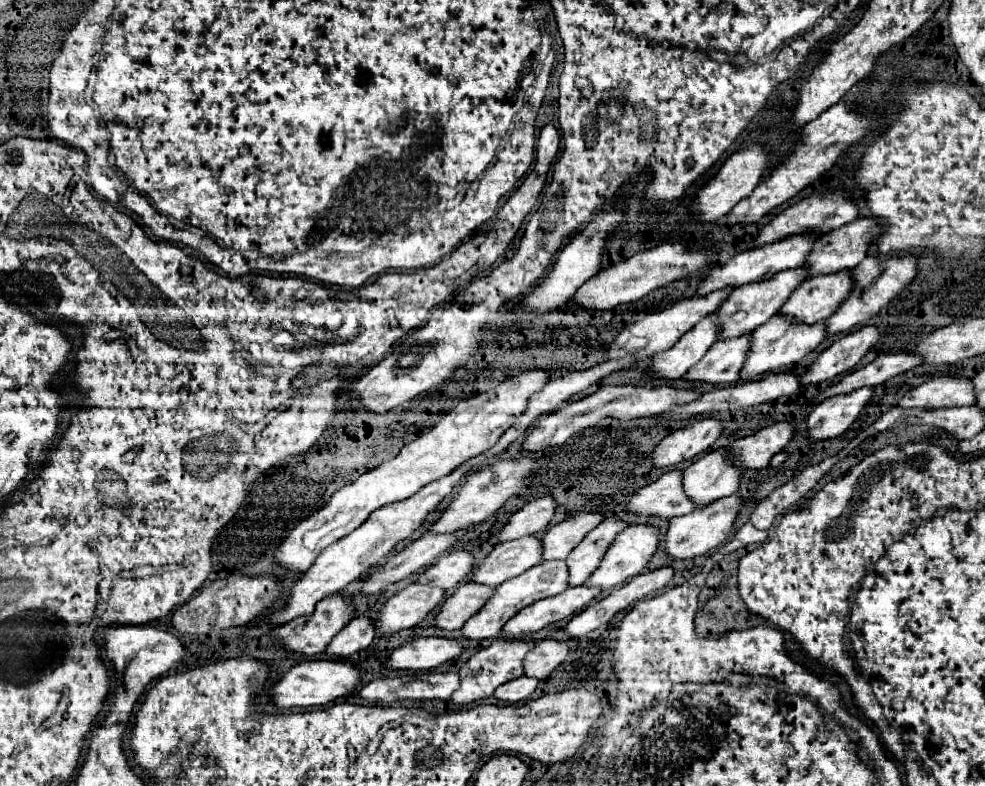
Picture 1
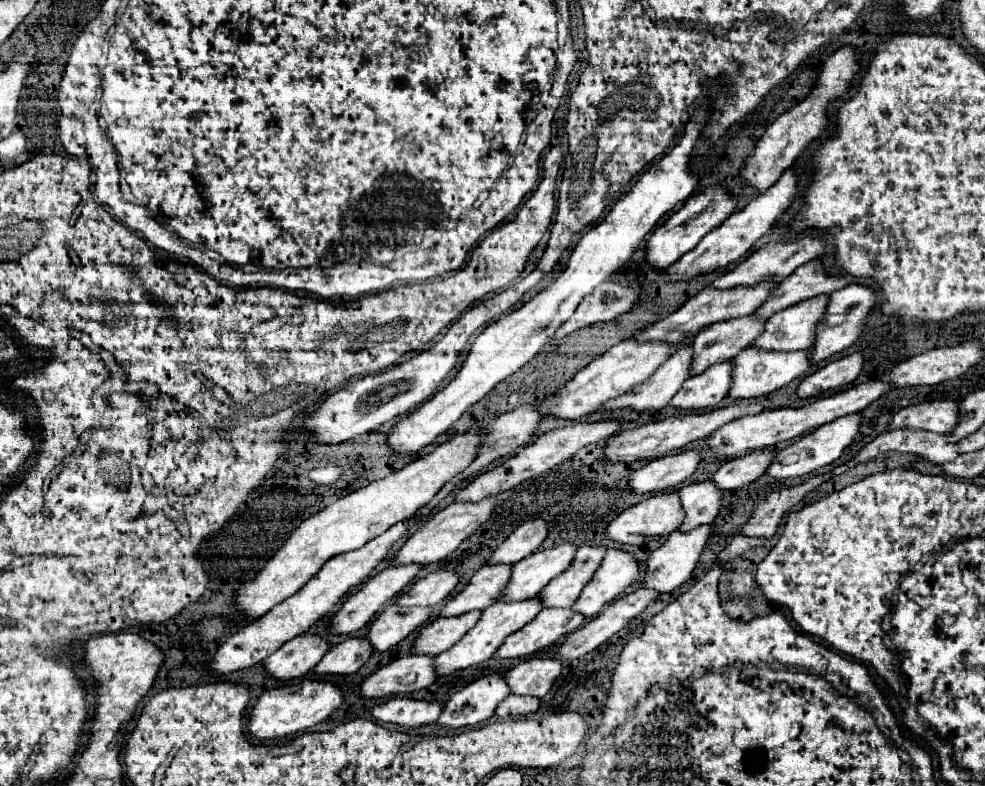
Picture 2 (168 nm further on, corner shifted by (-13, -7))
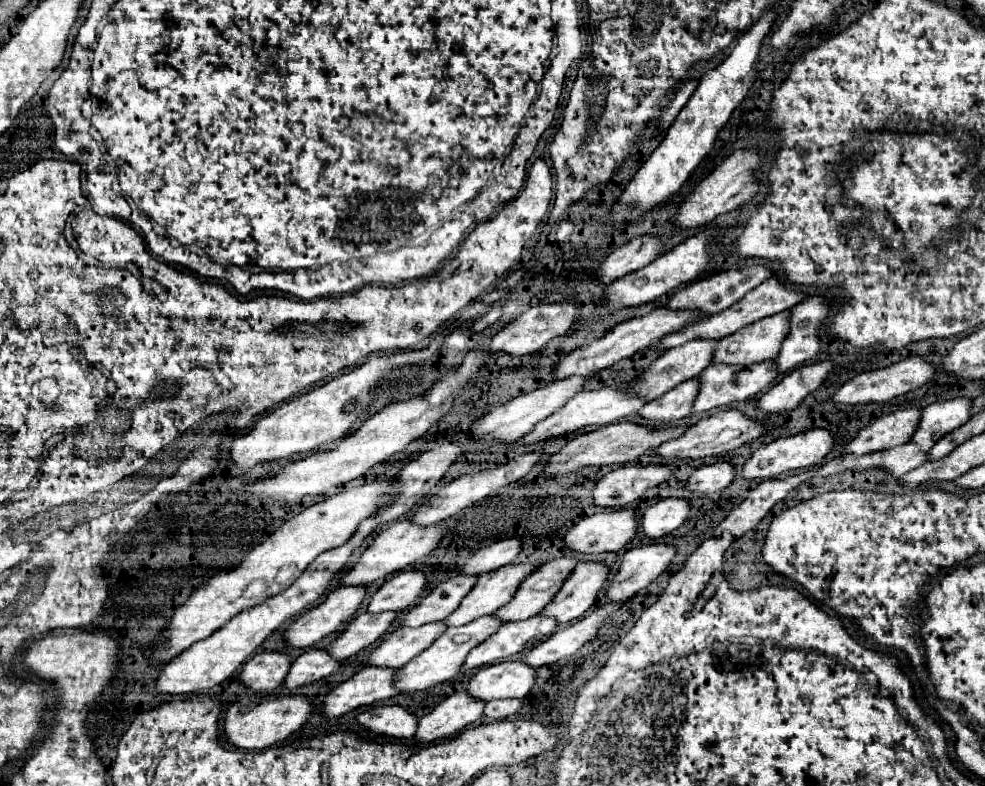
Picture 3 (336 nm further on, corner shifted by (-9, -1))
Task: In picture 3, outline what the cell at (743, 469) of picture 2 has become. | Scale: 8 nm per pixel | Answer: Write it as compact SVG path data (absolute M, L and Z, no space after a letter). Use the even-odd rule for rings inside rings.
M716 462L692 472L686 482L686 490L710 496L714 492L724 490L732 482L732 478L734 478L734 466L728 462Z

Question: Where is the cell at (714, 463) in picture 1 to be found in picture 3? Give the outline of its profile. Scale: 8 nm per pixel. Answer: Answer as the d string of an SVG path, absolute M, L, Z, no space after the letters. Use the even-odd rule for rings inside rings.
M678 498L658 500L646 508L642 522L640 522L640 530L650 540L662 538L674 532L686 520L688 512L690 508L686 500L678 500Z

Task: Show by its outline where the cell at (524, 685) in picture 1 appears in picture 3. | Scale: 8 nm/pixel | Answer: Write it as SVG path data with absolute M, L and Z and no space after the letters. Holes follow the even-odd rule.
M490 700L484 706L484 714L492 720L504 720L522 708L522 700Z

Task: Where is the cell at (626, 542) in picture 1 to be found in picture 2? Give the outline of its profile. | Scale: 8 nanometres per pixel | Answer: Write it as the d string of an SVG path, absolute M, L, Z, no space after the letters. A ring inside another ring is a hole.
M610 548L594 578L582 590L574 608L586 614L586 618L592 618L602 610L602 606L614 602L628 586L632 586L638 580L638 576L638 558L622 548Z

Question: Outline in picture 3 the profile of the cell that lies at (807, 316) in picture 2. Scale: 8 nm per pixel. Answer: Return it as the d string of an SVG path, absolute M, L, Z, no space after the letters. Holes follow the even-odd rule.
M786 312L758 320L718 340L712 362L746 368L756 362L772 360L774 352L778 352L778 344L782 344L782 336L786 336Z

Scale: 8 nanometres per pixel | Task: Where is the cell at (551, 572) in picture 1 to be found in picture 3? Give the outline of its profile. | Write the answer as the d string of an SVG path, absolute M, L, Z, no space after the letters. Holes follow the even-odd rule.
M482 616L462 628L448 628L442 636L438 636L430 648L426 648L422 654L418 654L416 658L412 658L408 664L404 664L396 676L394 676L394 688L400 694L406 692L420 692L420 690L428 690L436 684L442 684L450 678L454 678L460 672L462 660L468 656L468 652L472 648L476 648L482 640L486 640L490 634L494 634L502 624L498 624L498 620L494 620L494 616Z

